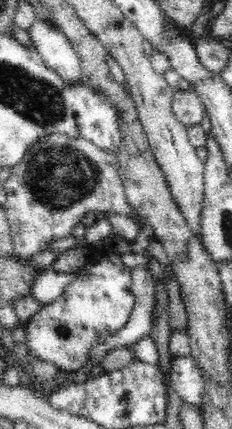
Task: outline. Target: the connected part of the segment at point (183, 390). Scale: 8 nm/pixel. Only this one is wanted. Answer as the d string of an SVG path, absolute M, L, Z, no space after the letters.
M190 354L171 359L171 383L184 404L202 411L202 371Z

